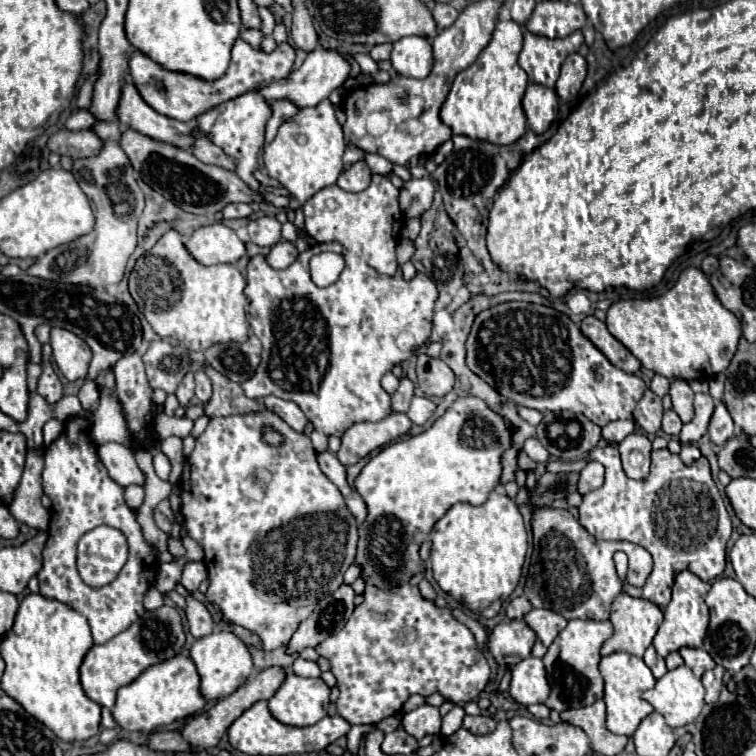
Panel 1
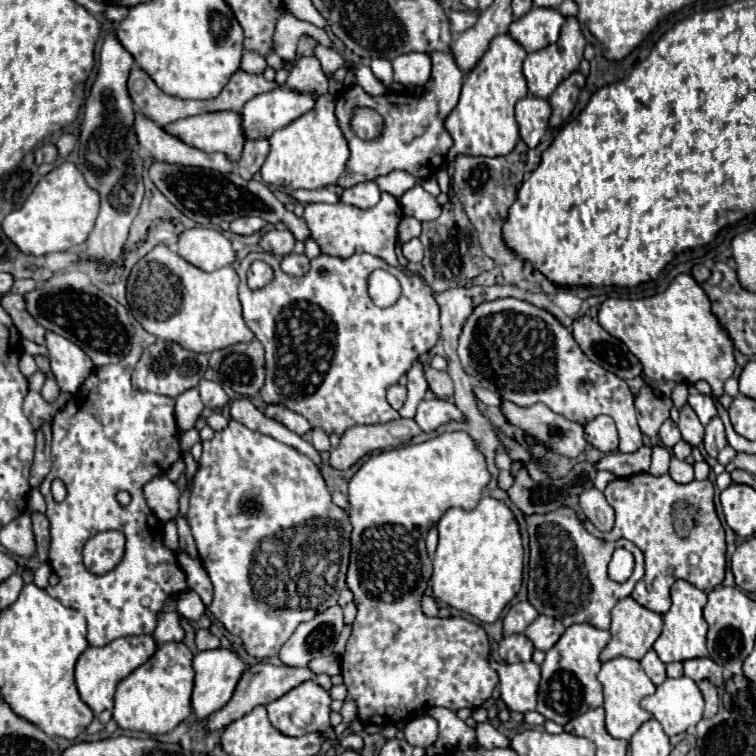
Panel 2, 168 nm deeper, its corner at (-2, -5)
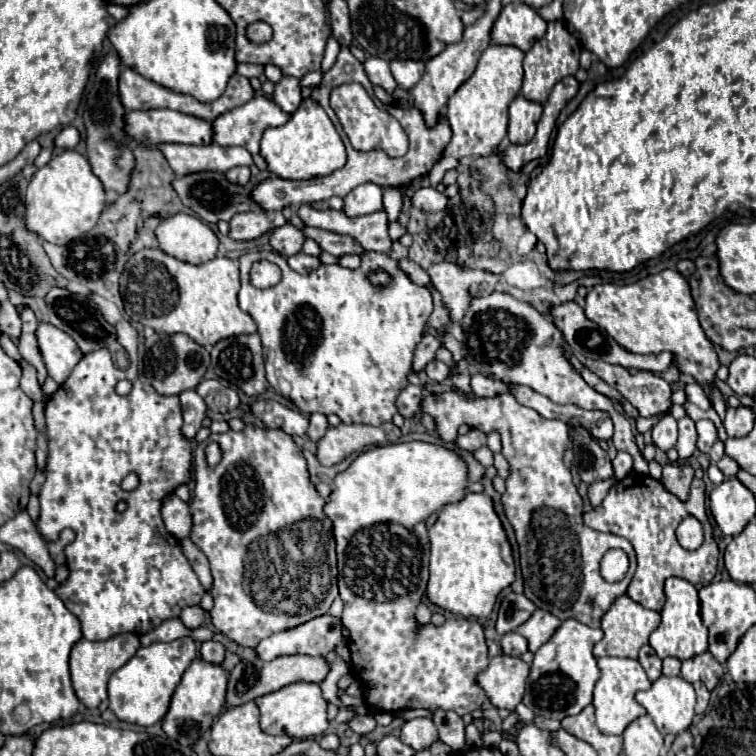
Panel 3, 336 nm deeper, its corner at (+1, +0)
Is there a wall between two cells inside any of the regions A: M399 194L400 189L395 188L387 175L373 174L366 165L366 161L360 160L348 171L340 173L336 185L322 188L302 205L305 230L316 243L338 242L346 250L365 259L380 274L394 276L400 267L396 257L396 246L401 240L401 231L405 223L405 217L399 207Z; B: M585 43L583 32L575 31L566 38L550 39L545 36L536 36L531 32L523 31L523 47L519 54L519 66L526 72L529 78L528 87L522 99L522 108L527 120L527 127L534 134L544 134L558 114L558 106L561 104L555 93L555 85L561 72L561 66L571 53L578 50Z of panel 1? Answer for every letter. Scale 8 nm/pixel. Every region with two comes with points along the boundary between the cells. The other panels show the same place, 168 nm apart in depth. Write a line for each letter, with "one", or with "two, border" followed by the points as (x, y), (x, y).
A: two, border (373, 174), (370, 183), (360, 191), (351, 192), (336, 185)
B: two, border (529, 82), (532, 81), (535, 84), (554, 89)

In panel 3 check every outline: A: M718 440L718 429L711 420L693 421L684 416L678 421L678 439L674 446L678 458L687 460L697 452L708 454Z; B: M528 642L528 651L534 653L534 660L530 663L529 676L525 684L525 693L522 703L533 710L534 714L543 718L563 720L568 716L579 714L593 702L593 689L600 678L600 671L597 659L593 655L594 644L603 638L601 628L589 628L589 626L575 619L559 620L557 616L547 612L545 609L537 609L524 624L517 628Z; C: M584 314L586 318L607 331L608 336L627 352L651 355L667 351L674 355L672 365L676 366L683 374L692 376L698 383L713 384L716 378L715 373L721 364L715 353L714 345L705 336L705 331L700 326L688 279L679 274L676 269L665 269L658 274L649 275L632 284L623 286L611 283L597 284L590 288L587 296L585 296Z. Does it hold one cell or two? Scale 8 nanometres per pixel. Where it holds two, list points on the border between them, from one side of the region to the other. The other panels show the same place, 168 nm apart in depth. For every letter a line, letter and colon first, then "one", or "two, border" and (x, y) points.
A: two, border (695, 421), (694, 425), (697, 436), (695, 445), (697, 451)
B: two, border (562, 621), (549, 639), (533, 652)
C: one

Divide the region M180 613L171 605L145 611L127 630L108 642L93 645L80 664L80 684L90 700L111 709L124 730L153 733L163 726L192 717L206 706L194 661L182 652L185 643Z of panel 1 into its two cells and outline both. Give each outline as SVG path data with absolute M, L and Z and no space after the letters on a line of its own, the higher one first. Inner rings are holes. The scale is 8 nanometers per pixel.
M162 605L153 611L145 611L127 630L123 630L108 642L93 645L80 664L80 684L90 700L100 707L113 708L117 690L136 680L146 668L181 653L185 643L180 613L171 605Z
M181 652L146 668L136 680L119 688L111 714L121 729L153 733L163 726L202 712L206 702L200 693L200 676L196 665L188 654Z

